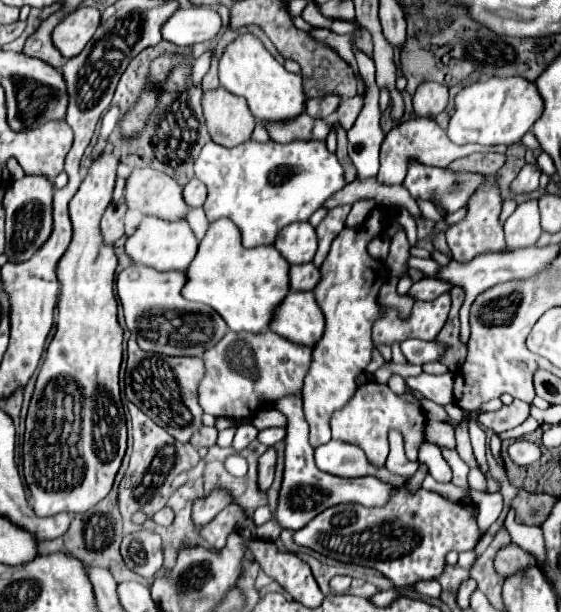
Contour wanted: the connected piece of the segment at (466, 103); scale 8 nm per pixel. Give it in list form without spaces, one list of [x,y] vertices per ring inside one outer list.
[[[490,77],[463,87],[455,97],[455,111],[447,125],[447,135],[455,145],[515,145],[543,113],[543,101],[535,83],[523,77]]]

